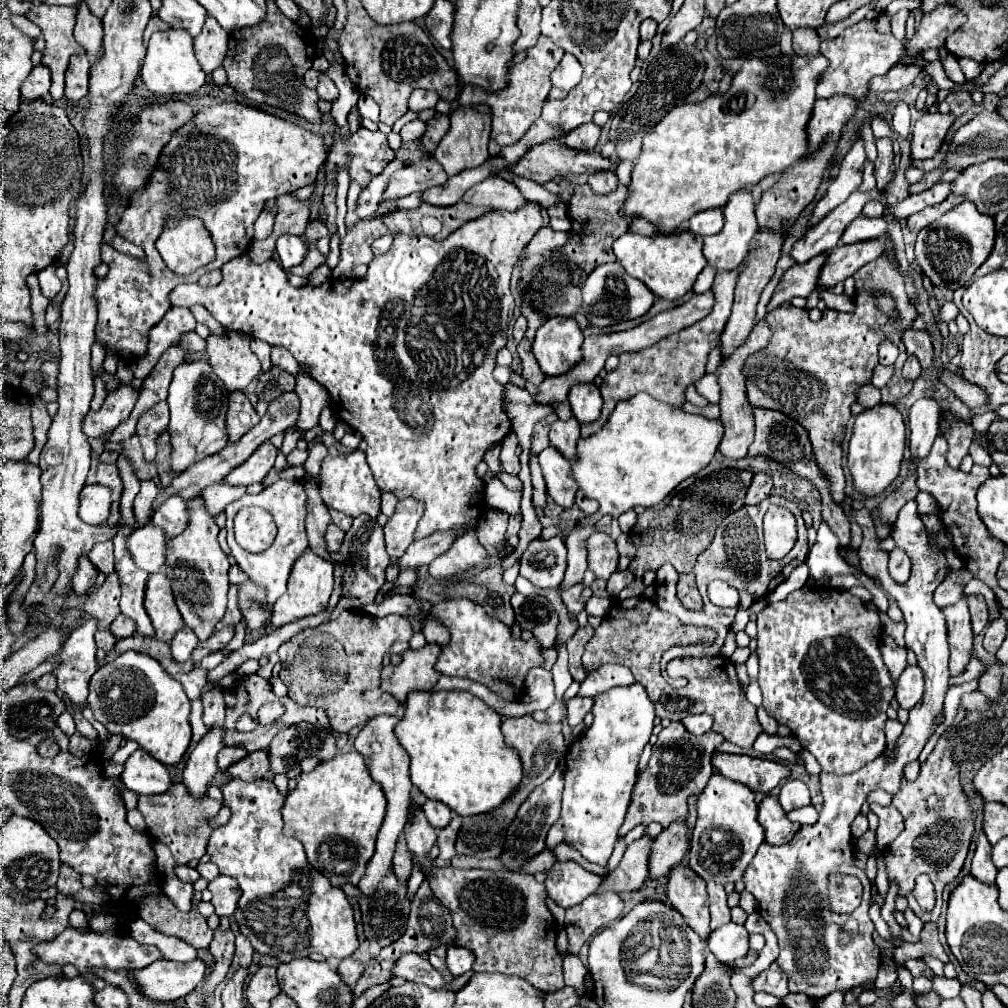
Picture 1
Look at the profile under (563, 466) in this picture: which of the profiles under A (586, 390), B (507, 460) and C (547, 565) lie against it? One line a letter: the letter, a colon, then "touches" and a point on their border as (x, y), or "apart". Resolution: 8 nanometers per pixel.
A: apart
B: apart
C: apart

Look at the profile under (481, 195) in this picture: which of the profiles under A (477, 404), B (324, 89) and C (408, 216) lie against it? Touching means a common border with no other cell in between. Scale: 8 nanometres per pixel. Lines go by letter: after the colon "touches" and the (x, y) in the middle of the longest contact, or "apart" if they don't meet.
A: touches (507, 209)
B: apart
C: touches (474, 204)

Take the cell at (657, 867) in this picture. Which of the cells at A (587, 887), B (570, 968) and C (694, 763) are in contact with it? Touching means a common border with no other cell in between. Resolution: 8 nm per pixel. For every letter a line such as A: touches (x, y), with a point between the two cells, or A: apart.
A: apart
B: apart
C: touches (674, 820)

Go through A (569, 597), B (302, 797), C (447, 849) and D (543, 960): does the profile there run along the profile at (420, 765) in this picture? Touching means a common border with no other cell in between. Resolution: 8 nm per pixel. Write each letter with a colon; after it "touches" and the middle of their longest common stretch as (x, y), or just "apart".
A: apart
B: apart
C: touches (451, 819)
D: touches (427, 819)

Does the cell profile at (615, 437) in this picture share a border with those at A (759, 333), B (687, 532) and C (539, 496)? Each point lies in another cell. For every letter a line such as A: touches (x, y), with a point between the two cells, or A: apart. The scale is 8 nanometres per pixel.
A: touches (722, 434)
B: touches (646, 506)
C: apart

